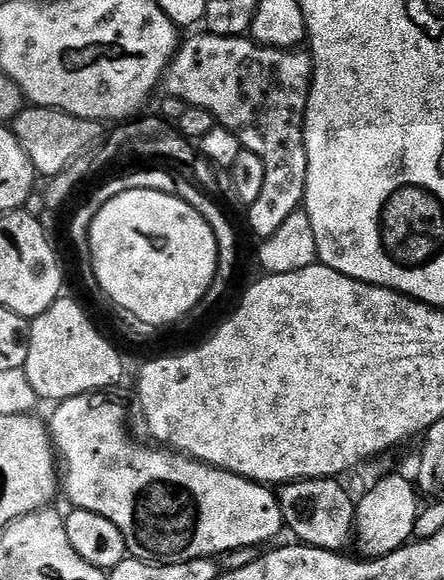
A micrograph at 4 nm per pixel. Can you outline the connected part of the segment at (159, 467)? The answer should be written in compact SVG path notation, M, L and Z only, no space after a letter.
M106 391L86 392L61 400L54 408L51 424L49 420L51 443L62 467L63 464L67 467L67 473L61 476L62 491L63 488L67 491L75 508L109 518L109 522L125 534L125 546L134 559L156 564L180 564L202 556L219 558L238 548L263 546L266 540L284 531L279 497L270 487L204 464L186 454L138 444L127 433L126 410Z

